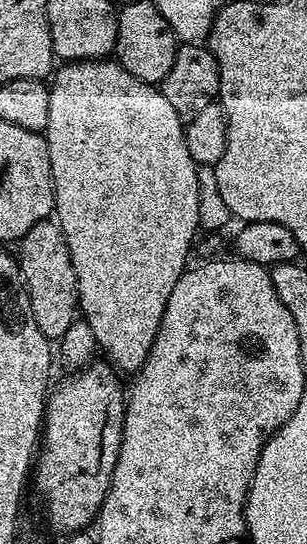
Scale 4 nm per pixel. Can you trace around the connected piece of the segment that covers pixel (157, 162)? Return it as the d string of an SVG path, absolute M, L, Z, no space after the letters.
M108 58L62 62L54 70L48 88L51 97L51 113L47 116L47 129L43 134L47 141L47 153L51 153L55 222L61 226L61 232L67 241L67 249L71 253L71 265L75 269L77 282L79 311L87 321L87 325L91 325L91 333L95 333L100 354L107 355L105 357L108 362L118 372L136 373L147 361L147 353L151 353L155 333L163 321L163 309L167 309L167 297L171 297L171 289L175 289L175 281L179 281L179 277L187 269L187 264L190 262L188 261L189 250L192 249L193 238L201 227L199 165L187 150L185 124L181 122L179 113L175 113L171 101L167 101L164 93L154 84L139 81L139 77L131 77L131 73L127 73L127 69L123 69L120 63L110 61Z

